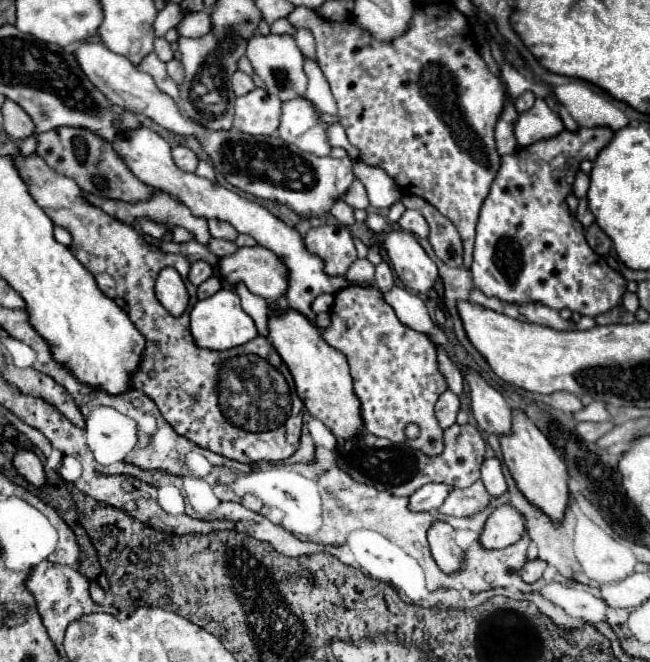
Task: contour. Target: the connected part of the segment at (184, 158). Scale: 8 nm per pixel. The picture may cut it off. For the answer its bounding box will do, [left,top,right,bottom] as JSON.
[172,146,198,172]

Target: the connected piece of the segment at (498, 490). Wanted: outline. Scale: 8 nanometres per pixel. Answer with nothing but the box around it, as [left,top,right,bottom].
[480,458,508,496]

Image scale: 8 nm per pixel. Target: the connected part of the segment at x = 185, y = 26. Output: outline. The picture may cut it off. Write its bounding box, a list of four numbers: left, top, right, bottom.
[176,12,212,38]

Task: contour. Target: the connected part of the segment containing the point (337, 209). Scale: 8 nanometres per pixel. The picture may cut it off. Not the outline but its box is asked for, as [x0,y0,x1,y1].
[332,202,356,226]

